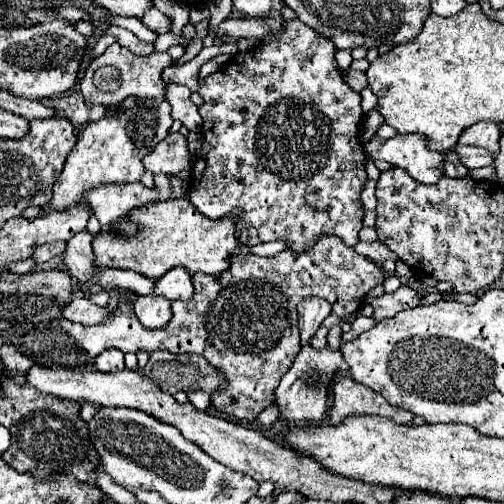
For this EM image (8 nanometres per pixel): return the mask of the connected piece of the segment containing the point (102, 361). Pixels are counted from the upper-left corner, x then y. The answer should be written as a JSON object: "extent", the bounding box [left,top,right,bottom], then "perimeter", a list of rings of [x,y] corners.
{"extent":[95,350,125,372],"perimeter":[[[105,350],[103,354],[99,354],[95,358],[95,366],[99,372],[117,372],[117,370],[123,370],[125,364],[123,364],[123,352],[121,350]]]}

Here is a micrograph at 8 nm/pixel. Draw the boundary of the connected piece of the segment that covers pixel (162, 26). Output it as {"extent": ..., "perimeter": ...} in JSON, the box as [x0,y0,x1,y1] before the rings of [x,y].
{"extent":[139,8,171,34],"perimeter":[[[149,8],[145,12],[143,18],[139,18],[149,30],[157,32],[157,34],[165,34],[171,30],[171,18],[167,18],[163,12],[159,12],[157,8]]]}

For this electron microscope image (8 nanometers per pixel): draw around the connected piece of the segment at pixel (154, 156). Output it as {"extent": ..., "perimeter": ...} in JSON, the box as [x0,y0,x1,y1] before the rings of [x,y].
{"extent":[143,132,193,174],"perimeter":[[[169,132],[151,154],[143,158],[143,166],[153,174],[177,174],[193,166],[193,156],[187,150],[187,140],[179,132]]]}

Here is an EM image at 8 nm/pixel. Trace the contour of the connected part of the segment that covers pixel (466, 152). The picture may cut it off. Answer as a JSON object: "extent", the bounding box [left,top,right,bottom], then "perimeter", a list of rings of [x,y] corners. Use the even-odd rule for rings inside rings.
{"extent":[447,146,493,168],"perimeter":[[[453,146],[447,152],[455,152],[459,162],[467,168],[481,168],[481,166],[493,166],[493,158],[489,158],[489,154],[485,154],[485,150],[475,148],[475,146]]]}

